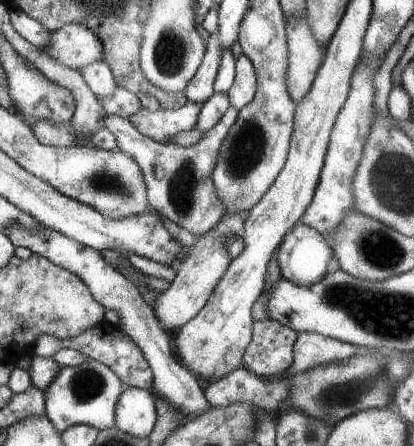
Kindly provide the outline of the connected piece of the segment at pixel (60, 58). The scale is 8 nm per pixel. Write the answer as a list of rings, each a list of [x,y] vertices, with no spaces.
[[[67,23],[64,27],[60,27],[56,33],[52,34],[52,41],[46,47],[38,47],[38,49],[42,49],[50,59],[58,61],[60,65],[64,65],[68,69],[77,70],[100,58],[102,46],[100,41],[98,41],[98,37],[92,33],[92,29],[88,29],[86,25]]]

